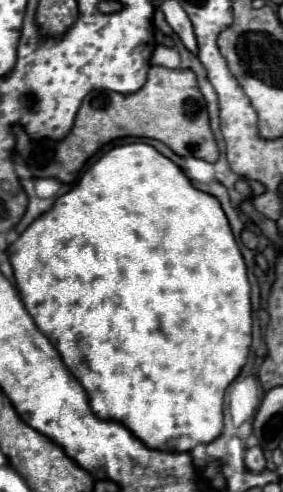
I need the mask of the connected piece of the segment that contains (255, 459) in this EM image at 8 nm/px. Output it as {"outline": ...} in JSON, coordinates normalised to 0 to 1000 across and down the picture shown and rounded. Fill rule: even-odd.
{"outline":[[[905,904],[905,909],[883,909],[883,913],[869,917],[862,941],[869,941],[869,949],[876,949],[883,957],[898,957],[898,961],[919,961],[919,957],[933,957],[933,949],[940,949],[940,933],[933,933],[933,921],[926,921],[919,904]]]}

